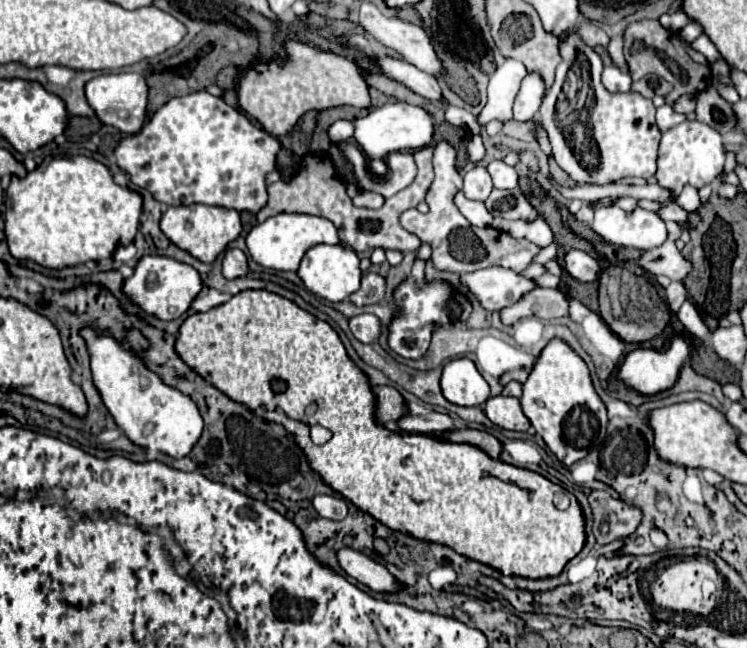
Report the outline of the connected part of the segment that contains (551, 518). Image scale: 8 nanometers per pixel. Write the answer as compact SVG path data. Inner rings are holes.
M242 291L242 293L234 295L230 301L218 305L218 307L212 307L212 309L208 309L204 313L192 313L180 325L178 339L176 339L176 353L178 353L178 357L182 357L182 361L194 373L198 373L202 379L206 379L206 383L218 387L224 395L228 395L236 403L246 405L258 417L262 417L262 419L266 419L270 423L280 423L296 439L296 443L302 447L302 451L306 453L306 457L310 461L310 467L324 479L324 483L328 483L344 499L352 501L358 509L370 513L374 519L378 519L380 523L384 523L386 527L390 527L394 531L406 533L406 535L422 539L422 541L432 541L432 543L446 545L446 547L454 549L456 553L460 553L460 555L464 555L468 559L474 559L474 561L480 561L480 563L484 563L484 565L488 565L492 569L498 569L502 575L516 575L516 577L530 577L530 579L544 579L544 577L558 575L564 569L564 565L572 557L576 557L580 553L580 549L584 547L584 539L586 539L584 537L584 517L582 517L582 511L578 507L576 497L570 495L570 507L564 509L564 511L558 511L554 507L554 503L552 503L554 493L562 491L560 485L550 483L548 479L544 479L542 475L538 475L534 471L520 469L520 467L508 465L508 463L498 461L498 459L490 459L478 447L470 447L470 445L464 445L464 443L448 443L448 441L442 441L438 437L418 435L418 433L416 435L402 435L402 433L396 433L396 431L390 431L386 427L376 425L376 419L374 419L376 401L374 401L374 393L370 389L370 383L368 383L366 375L350 361L350 357L344 351L344 345L342 345L338 333L326 321L316 319L314 315L310 315L304 309L300 309L290 299L284 299L284 297L280 297L276 293L268 293L268 291ZM270 379L284 379L288 383L288 389L284 393L272 393L270 391ZM316 423L326 427L326 429L330 429L334 433L334 437L328 443L324 443L324 445L312 445L310 425L316 425Z

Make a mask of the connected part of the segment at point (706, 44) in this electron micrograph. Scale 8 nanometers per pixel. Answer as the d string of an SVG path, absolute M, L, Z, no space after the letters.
M700 35L694 43L692 43L692 47L696 49L696 51L700 51L700 53L704 53L706 57L708 57L708 61L712 63L712 61L716 61L720 55L718 55L718 51L716 51L716 47L714 47L714 43L706 37L706 35Z

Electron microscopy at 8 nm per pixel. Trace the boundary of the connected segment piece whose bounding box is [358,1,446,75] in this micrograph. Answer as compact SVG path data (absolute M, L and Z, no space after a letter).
M366 1L366 3L360 5L360 19L358 19L358 23L360 23L360 27L362 27L370 37L374 37L374 39L376 39L378 43L382 43L384 47L396 51L396 53L398 53L404 61L408 61L410 65L414 65L414 67L430 73L430 75L444 75L444 73L446 73L446 69L442 67L440 59L438 59L436 53L434 53L434 47L432 47L426 31L424 31L420 25L412 25L412 23L406 23L406 21L402 21L402 19L384 17L370 1Z

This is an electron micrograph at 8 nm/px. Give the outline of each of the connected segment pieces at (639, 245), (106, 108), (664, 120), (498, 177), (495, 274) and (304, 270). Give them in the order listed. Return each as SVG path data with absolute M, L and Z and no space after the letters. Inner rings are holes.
M600 207L594 211L594 233L612 245L624 245L634 249L652 249L666 241L664 221L644 209L634 209L630 213L620 207Z
M110 73L110 75L98 75L90 79L84 87L86 101L94 109L96 117L120 129L126 135L134 135L142 129L146 119L146 103L148 103L148 87L140 73Z
M662 105L662 107L658 107L658 111L656 111L656 123L658 123L658 129L660 129L662 133L668 131L670 127L682 123L684 119L686 119L686 117L680 115L680 113L676 113L672 105Z
M496 159L496 161L490 161L486 169L496 189L514 189L518 185L518 173L512 165L506 165L504 161Z
M488 267L482 271L464 273L460 275L460 283L470 289L486 311L500 311L536 287L532 279L520 277L504 267Z
M338 243L338 245L316 245L310 251L306 251L306 255L300 263L298 275L304 281L306 289L310 289L312 293L336 303L336 301L344 301L354 291L358 291L362 271L360 271L358 255L350 247Z

